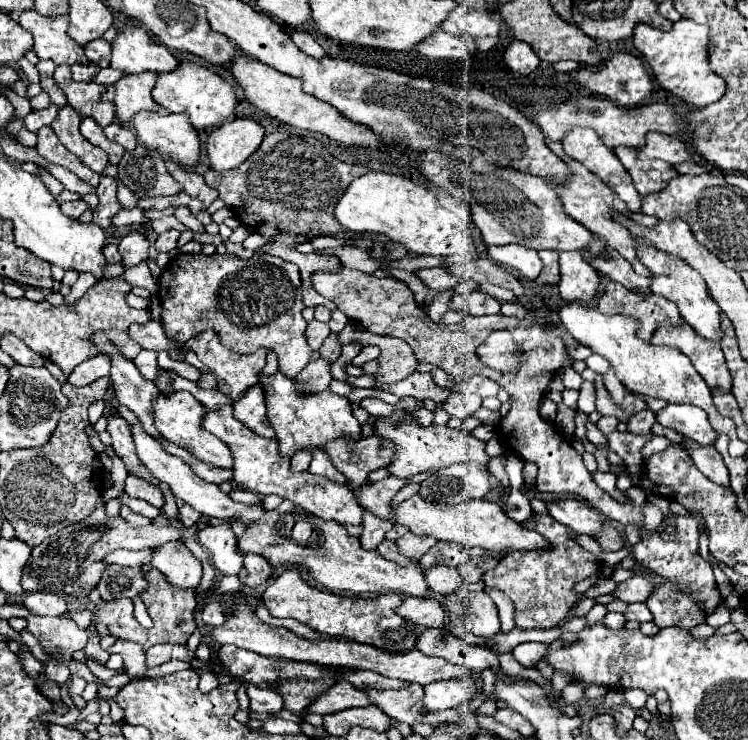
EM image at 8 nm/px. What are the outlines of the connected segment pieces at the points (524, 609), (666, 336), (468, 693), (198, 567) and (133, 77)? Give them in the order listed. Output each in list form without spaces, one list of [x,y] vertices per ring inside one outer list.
[[[534,514],[528,522],[524,522],[524,526],[546,536],[552,542],[552,548],[532,552],[508,552],[496,568],[488,570],[482,576],[482,582],[488,588],[504,592],[512,600],[516,610],[516,628],[556,628],[560,622],[566,620],[578,600],[578,596],[572,592],[574,584],[592,576],[600,568],[600,562],[594,554],[590,554],[570,538],[570,528],[564,528],[548,514]]]
[[[682,324],[678,328],[660,326],[660,330],[652,336],[650,342],[656,346],[678,348],[680,352],[684,352],[684,356],[690,358],[690,362],[702,374],[710,390],[722,388],[722,392],[730,392],[732,378],[718,342],[700,338],[688,324]]]
[[[472,676],[460,680],[440,680],[424,686],[424,708],[426,710],[446,710],[470,700],[478,692],[478,684]]]
[[[182,540],[166,542],[158,546],[152,556],[152,566],[158,568],[168,584],[176,588],[192,588],[196,590],[202,580],[202,564],[200,560],[184,546]]]
[[[152,72],[128,74],[116,82],[114,104],[116,104],[116,116],[122,124],[128,124],[132,120],[132,116],[140,110],[168,114],[166,108],[160,108],[152,100],[154,86],[156,86],[156,74],[152,74]]]

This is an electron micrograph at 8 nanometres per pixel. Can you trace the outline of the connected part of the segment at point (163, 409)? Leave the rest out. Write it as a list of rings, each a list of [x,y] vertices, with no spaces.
[[[172,392],[172,396],[158,394],[156,400],[152,402],[154,426],[156,426],[156,430],[162,438],[170,440],[172,444],[176,444],[180,448],[186,448],[192,456],[196,456],[198,460],[202,460],[206,464],[214,464],[214,466],[220,466],[220,468],[232,468],[230,450],[216,436],[202,430],[202,426],[200,426],[204,410],[206,408],[190,392]]]

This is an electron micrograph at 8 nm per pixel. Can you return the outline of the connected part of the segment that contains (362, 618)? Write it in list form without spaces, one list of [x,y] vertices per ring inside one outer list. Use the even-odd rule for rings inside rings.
[[[286,570],[282,572],[262,594],[262,602],[268,608],[268,612],[276,618],[294,618],[302,622],[304,626],[310,626],[312,630],[328,636],[342,636],[360,644],[370,644],[374,648],[380,648],[384,652],[400,654],[410,652],[416,648],[416,626],[408,620],[402,620],[396,616],[394,608],[402,604],[402,598],[398,594],[382,594],[374,600],[362,600],[362,598],[344,598],[328,592],[320,592],[312,586],[308,586],[298,570]]]

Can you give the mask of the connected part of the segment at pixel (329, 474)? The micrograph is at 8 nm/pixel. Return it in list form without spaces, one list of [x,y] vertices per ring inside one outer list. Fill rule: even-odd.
[[[314,450],[312,454],[314,454],[314,460],[312,460],[310,468],[308,468],[312,474],[326,476],[328,480],[332,480],[332,482],[336,482],[336,484],[346,484],[346,476],[342,476],[342,474],[334,468],[334,464],[332,464],[330,458],[328,458],[328,454],[318,452],[318,450]]]

